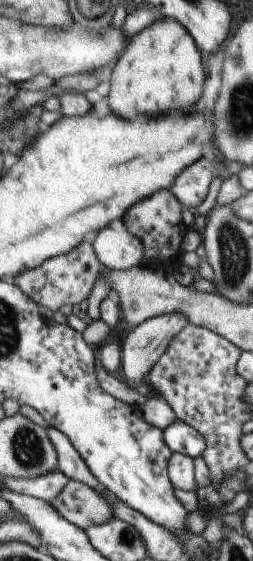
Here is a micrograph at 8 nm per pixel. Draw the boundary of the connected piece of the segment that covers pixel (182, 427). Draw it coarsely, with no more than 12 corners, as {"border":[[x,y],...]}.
{"border":[[175,419],[163,438],[169,450],[195,458],[206,443]]}

